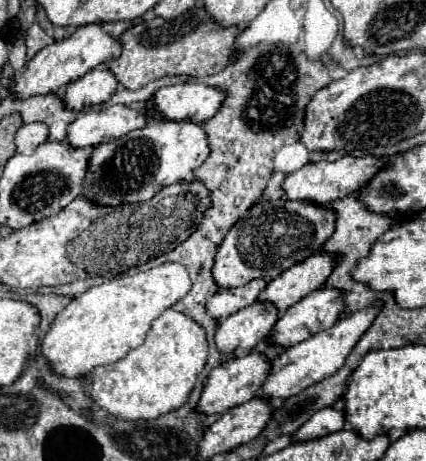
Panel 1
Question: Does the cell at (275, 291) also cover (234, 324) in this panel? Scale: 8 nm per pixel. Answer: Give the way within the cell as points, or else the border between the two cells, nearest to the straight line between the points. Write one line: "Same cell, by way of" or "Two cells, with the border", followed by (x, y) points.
Two cells, with the border (258, 300), (270, 301), (271, 303), (273, 303), (273, 305), (275, 305), (275, 307), (277, 307), (280, 314)

